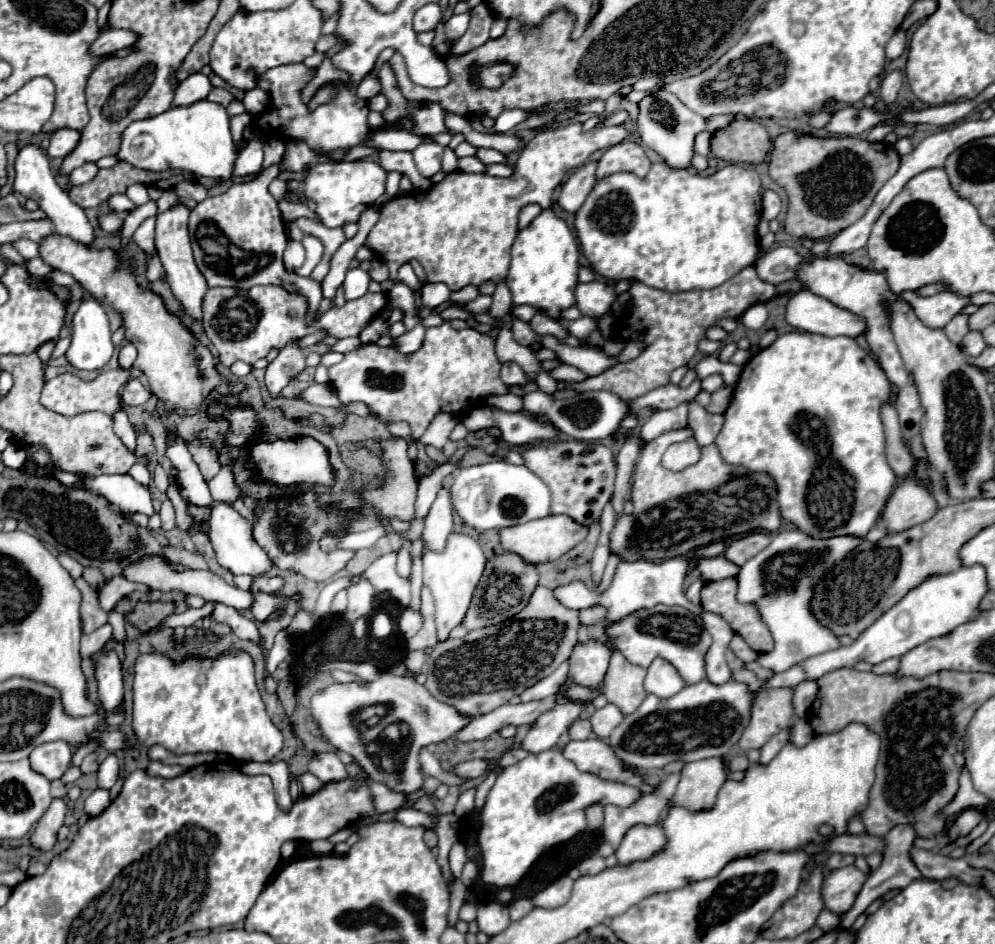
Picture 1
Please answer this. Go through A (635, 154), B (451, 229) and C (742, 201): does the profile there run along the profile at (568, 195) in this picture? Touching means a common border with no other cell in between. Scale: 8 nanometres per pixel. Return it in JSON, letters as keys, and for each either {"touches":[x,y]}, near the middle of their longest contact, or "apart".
{"A":{"touches":[596,168]},"B":{"touches":[576,168]},"C":{"touches":[586,197]}}

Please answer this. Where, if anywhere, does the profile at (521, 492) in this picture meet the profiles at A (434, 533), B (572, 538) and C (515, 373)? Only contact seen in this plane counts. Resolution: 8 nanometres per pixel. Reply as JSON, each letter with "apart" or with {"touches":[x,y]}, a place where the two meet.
{"A":{"touches":[451,500]},"B":{"touches":[525,522]},"C":"apart"}

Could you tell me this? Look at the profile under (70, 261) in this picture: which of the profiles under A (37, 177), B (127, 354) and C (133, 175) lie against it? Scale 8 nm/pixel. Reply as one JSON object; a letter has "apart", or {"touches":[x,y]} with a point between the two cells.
{"A":{"touches":[71,238]},"B":{"touches":[136,350]},"C":"apart"}

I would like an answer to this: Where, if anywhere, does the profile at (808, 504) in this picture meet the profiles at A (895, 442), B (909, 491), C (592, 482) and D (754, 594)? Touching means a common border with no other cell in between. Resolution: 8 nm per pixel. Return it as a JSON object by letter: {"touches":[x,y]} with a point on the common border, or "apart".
{"A":{"touches":[885,442]},"B":{"touches":[887,500]},"C":"apart","D":{"touches":[834,535]}}

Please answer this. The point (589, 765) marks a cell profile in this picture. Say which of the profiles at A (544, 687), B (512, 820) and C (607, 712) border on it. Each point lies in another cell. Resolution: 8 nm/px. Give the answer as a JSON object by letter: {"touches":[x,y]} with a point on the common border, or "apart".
{"A":"apart","B":{"touches":[594,772]},"C":{"touches":[600,738]}}

